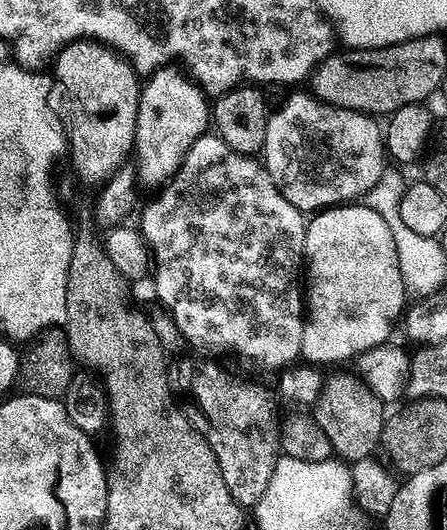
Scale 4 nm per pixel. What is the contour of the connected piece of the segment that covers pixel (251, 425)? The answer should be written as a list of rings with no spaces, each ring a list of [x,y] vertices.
[[[201,363],[183,372],[181,387],[189,391],[198,409],[205,414],[209,426],[207,438],[231,497],[243,509],[256,508],[279,458],[279,425],[275,423],[272,393],[257,383],[233,380],[213,363]]]

